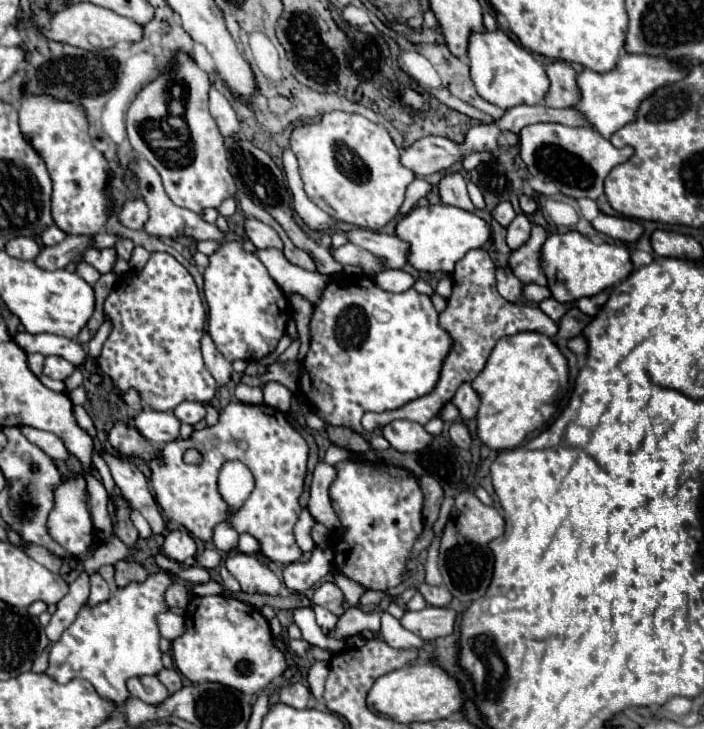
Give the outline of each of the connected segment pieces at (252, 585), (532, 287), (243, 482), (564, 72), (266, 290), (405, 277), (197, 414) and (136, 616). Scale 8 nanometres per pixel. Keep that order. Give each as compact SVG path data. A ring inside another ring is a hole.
M236 553L234 557L226 559L226 569L240 583L244 593L250 593L250 595L252 593L278 595L280 589L282 589L282 581L256 555Z
M528 283L528 285L524 285L524 297L526 297L528 301L540 303L540 301L544 301L544 299L548 299L548 297L550 297L550 291L548 291L546 287L542 287L542 285Z
M226 461L218 475L218 493L226 501L228 511L238 511L254 489L254 477L250 469L240 461Z
M554 61L546 65L546 73L552 85L544 99L544 105L556 107L556 109L576 107L576 103L580 101L580 89L576 83L578 73L564 61Z
M228 241L228 243L222 243L220 249L214 251L208 259L210 259L210 263L208 263L206 271L204 271L204 297L206 297L206 303L210 303L210 307L208 307L208 333L210 333L210 337L212 337L214 345L216 345L216 349L218 349L218 351L224 355L224 359L230 361L230 363L236 361L236 359L242 359L242 361L258 361L258 359L270 355L270 353L274 351L274 347L278 345L278 341L282 339L282 335L284 335L286 319L288 319L288 313L290 313L290 303L286 301L284 293L276 287L274 279L268 275L268 269L262 265L262 261L258 259L258 255L254 255L254 253L246 253L246 251L244 251L242 241Z
M390 269L390 271L382 271L382 273L374 275L374 283L384 291L400 293L400 291L406 291L414 285L414 277L400 271L400 269Z
M180 403L174 409L174 415L188 425L196 425L198 421L202 421L206 417L206 407L202 403Z
M158 571L146 577L144 583L128 583L126 587L118 587L112 591L112 597L104 603L98 605L84 605L76 621L62 633L60 641L52 647L50 659L48 659L48 675L56 679L58 683L68 683L74 677L82 677L90 681L96 691L102 697L112 699L116 705L124 705L128 699L128 689L126 689L126 679L130 677L142 677L142 675L156 675L162 669L162 653L160 653L160 631L156 623L156 615L168 611L166 607L166 589L174 583L174 577L168 571Z

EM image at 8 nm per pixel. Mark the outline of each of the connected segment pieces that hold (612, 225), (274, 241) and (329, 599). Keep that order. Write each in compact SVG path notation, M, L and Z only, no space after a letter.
M602 213L592 221L592 225L594 225L594 229L598 229L604 235L612 237L614 241L622 241L622 243L638 241L640 235L644 233L644 227L634 219L608 217L608 215L602 215Z
M246 219L244 221L244 231L246 231L246 237L258 247L258 249L268 249L268 247L276 247L276 249L282 249L282 241L278 237L278 233L270 227L270 225L264 225L262 221L258 219Z
M322 583L320 587L316 587L314 591L314 599L312 599L314 605L322 605L324 609L332 611L336 617L342 617L344 615L344 593L340 591L340 587L336 583Z

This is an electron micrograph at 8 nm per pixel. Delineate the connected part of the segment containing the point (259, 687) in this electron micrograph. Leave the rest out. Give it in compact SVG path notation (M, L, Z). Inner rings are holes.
M194 597L186 611L186 633L172 641L176 669L192 683L222 683L248 695L262 693L286 671L286 657L274 645L268 619L252 605L234 597Z

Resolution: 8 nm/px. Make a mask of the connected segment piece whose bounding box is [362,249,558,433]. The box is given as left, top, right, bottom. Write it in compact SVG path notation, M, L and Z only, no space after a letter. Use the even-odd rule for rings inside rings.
M472 249L464 255L464 259L460 259L456 263L452 295L448 297L448 307L440 313L440 325L442 325L442 329L446 329L452 335L454 345L452 345L450 355L444 361L438 385L434 387L432 393L418 397L400 409L382 411L382 413L368 411L362 417L362 429L366 433L382 429L384 425L388 425L394 419L410 419L420 425L426 425L432 417L436 417L442 411L442 407L454 397L456 389L462 383L474 381L480 375L480 371L484 369L484 365L490 357L490 351L494 349L498 339L502 339L506 335L516 335L522 331L538 331L552 339L556 337L558 323L552 321L546 313L542 313L538 305L520 305L518 307L518 305L502 299L502 295L496 291L494 271L496 271L496 267L484 249Z

